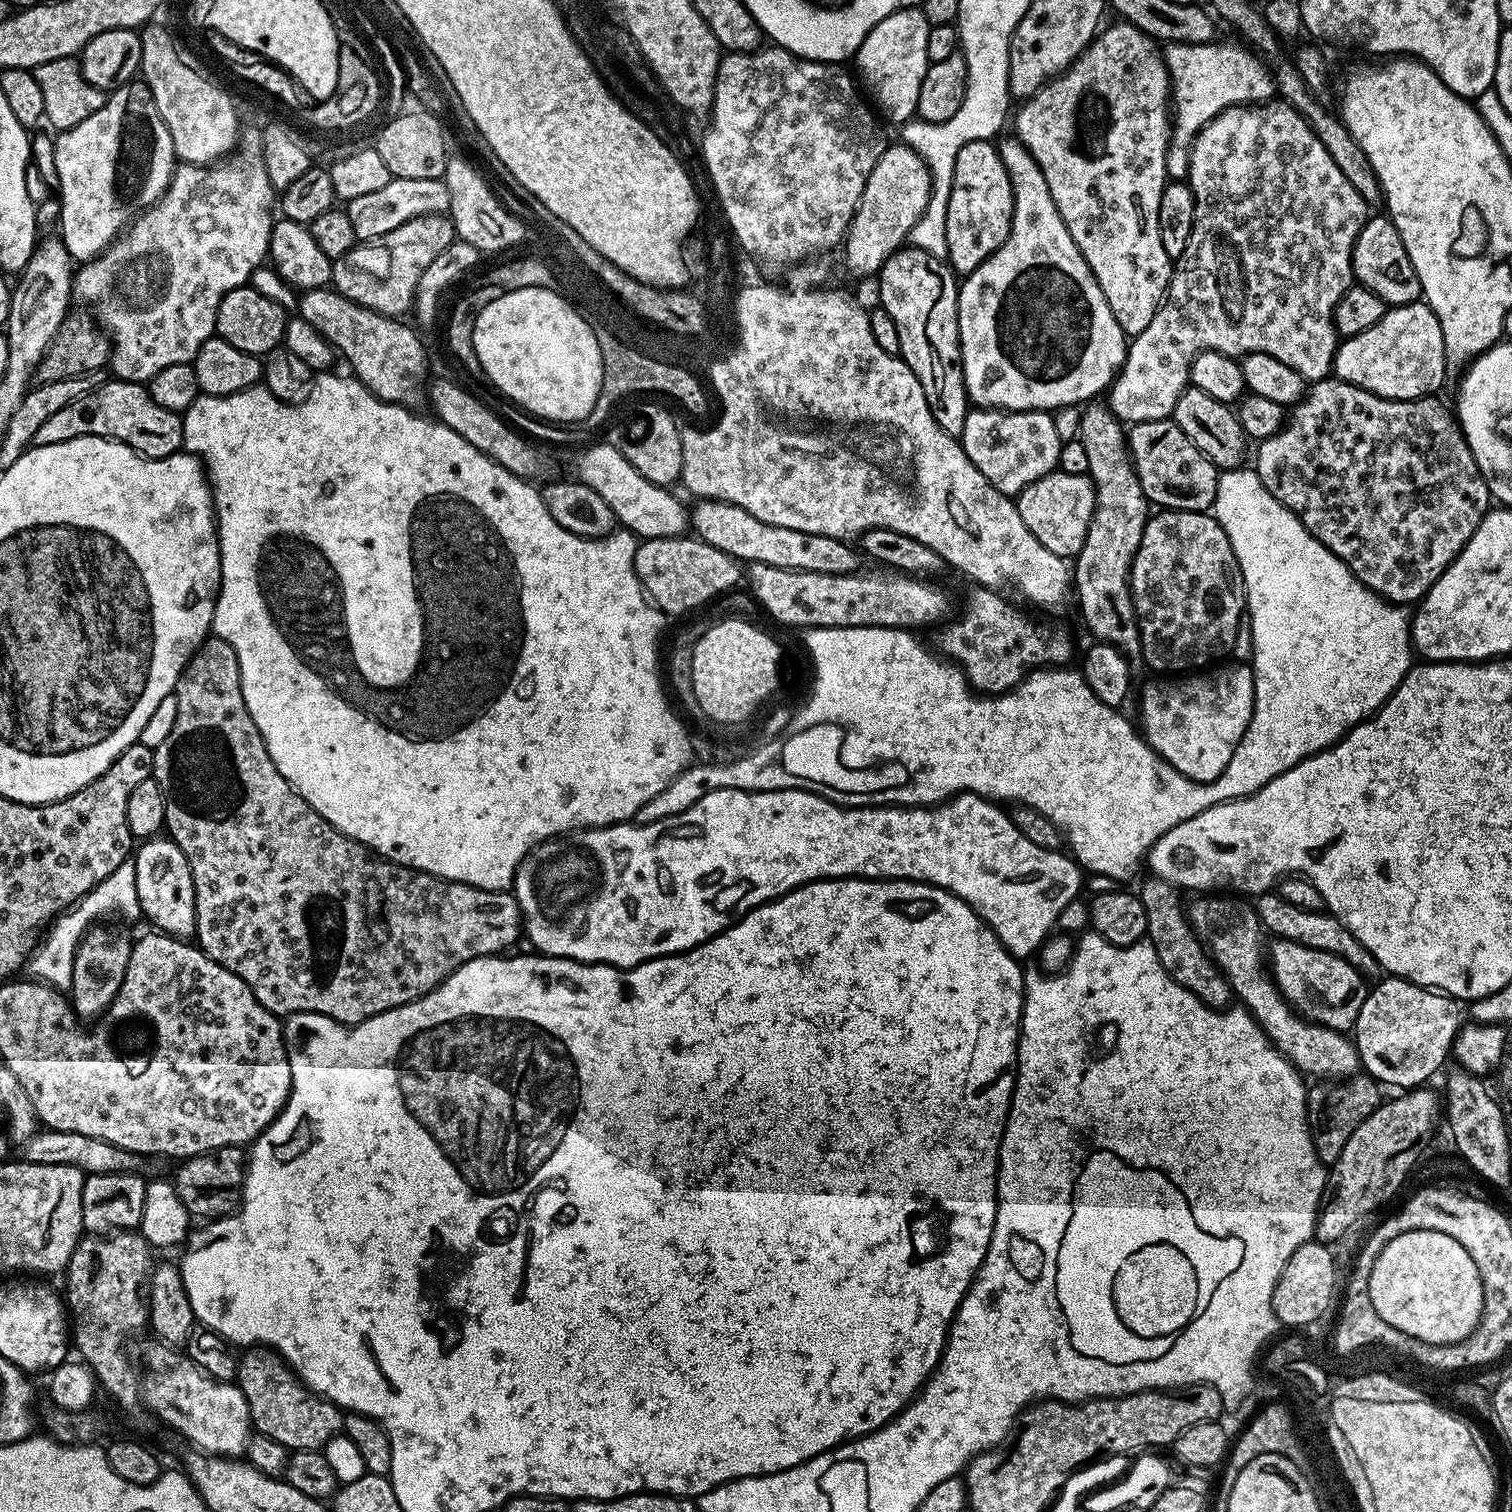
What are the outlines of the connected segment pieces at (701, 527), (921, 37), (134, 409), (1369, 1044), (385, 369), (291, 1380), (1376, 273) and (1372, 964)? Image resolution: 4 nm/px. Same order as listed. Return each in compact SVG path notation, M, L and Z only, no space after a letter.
M701 499L696 505L691 505L690 528L699 539L741 562L766 562L770 566L819 572L855 572L861 567L861 553L855 547L852 549L844 544L848 542L843 539L806 534L802 530L786 530L786 526L770 526L742 510L742 506L734 506L730 502Z
M923 7L897 8L895 12L882 18L882 22L874 26L874 30L870 30L870 34L864 39L854 57L859 83L866 89L871 103L885 121L888 119L897 126L907 124L916 116L918 90L922 90L922 78L930 63L929 27Z
M112 378L94 391L86 392L62 406L62 410L57 410L51 418L46 418L38 434L34 434L32 444L54 446L79 436L105 436L108 440L118 440L130 446L149 460L160 460L163 456L173 456L181 451L184 421L181 413L158 406L143 383Z
M1389 975L1388 980L1384 980L1372 993L1365 995L1360 1001L1360 1009L1354 1018L1354 1029L1356 1028L1356 1036L1354 1035L1354 1043L1356 1046L1356 1053L1360 1055L1360 1062L1363 1071L1371 1076L1373 1080L1379 1082L1381 1085L1393 1084L1394 1087L1400 1088L1396 1090L1411 1090L1417 1086L1428 1082L1428 1079L1439 1070L1444 1064L1444 1059L1449 1059L1452 1050L1452 1041L1456 1038L1456 1033L1462 1027L1462 1019L1460 1020L1461 1005L1457 1003L1453 997L1434 988L1424 988L1421 984L1416 984L1412 980L1401 980L1398 976Z
M309 288L300 300L299 319L310 322L337 353L348 359L351 375L387 404L415 405L425 387L428 356L420 336L403 319L383 316L347 300L342 293L326 288Z
M248 1350L245 1352L248 1353L244 1357L241 1355L236 1365L235 1383L246 1398L248 1414L255 1431L270 1437L274 1442L282 1442L282 1446L289 1450L302 1448L320 1450L328 1440L341 1435L345 1417L345 1413L341 1409L325 1400L324 1397L317 1396L311 1388L300 1383L296 1373L275 1352L271 1350Z
M1372 214L1364 221L1352 247L1352 274L1360 288L1369 288L1378 294L1385 305L1415 304L1421 299L1418 274L1414 274L1414 266L1410 266L1410 254L1406 254L1406 246L1402 246L1402 238L1398 238L1398 230L1387 215Z
M1272 890L1259 893L1255 897L1254 907L1261 925L1267 931L1269 928L1281 941L1310 946L1317 952L1332 952L1339 959L1350 962L1353 968L1357 968L1365 977L1378 972L1376 959L1370 954L1370 950L1366 950L1366 946L1362 946L1362 942L1354 938L1354 934L1350 934L1350 930L1337 916L1324 910L1311 912L1298 906L1290 906L1290 902L1286 902Z

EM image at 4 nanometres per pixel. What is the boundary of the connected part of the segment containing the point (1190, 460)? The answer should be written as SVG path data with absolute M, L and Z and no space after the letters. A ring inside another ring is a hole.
M1175 420L1133 424L1127 429L1126 443L1144 496L1153 505L1160 504L1156 506L1178 512L1208 512L1211 509L1216 500L1218 469L1190 438L1186 438L1186 434L1182 434Z

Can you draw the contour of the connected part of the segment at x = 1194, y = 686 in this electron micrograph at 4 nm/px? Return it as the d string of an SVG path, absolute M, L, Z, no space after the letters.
M1244 662L1231 663L1179 678L1152 678L1156 680L1140 692L1138 724L1148 745L1182 775L1202 784L1217 780L1226 770L1252 720L1252 669Z

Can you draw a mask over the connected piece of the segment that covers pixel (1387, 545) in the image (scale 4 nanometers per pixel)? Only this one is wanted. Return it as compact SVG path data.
M1325 378L1317 380L1296 401L1294 407L1287 413L1284 427L1278 429L1270 438L1259 441L1254 467L1260 476L1260 481L1270 490L1280 504L1286 505L1306 526L1306 530L1318 542L1322 542L1333 552L1356 577L1369 588L1401 606L1411 605L1428 593L1428 588L1444 573L1444 569L1464 548L1464 543L1474 534L1476 528L1484 523L1484 514L1489 511L1490 493L1488 484L1480 472L1478 462L1466 442L1464 432L1459 423L1442 401L1432 396L1421 396L1418 400L1387 400L1373 392L1362 390L1345 380Z

